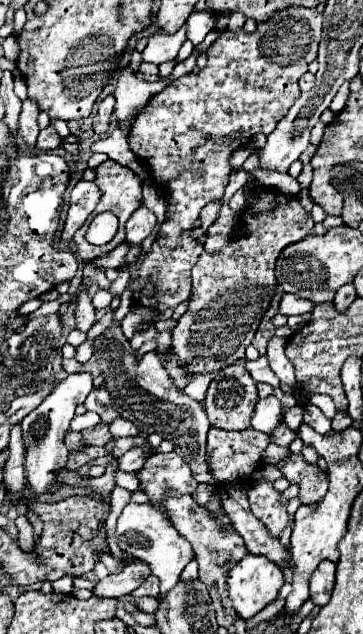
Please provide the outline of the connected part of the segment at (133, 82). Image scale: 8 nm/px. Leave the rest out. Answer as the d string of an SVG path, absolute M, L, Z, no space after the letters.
M130 68L122 70L118 88L114 92L116 98L116 108L114 108L114 116L118 122L132 122L134 112L138 108L142 108L154 94L162 92L171 84L167 78L156 80L155 82L146 82L140 80Z

